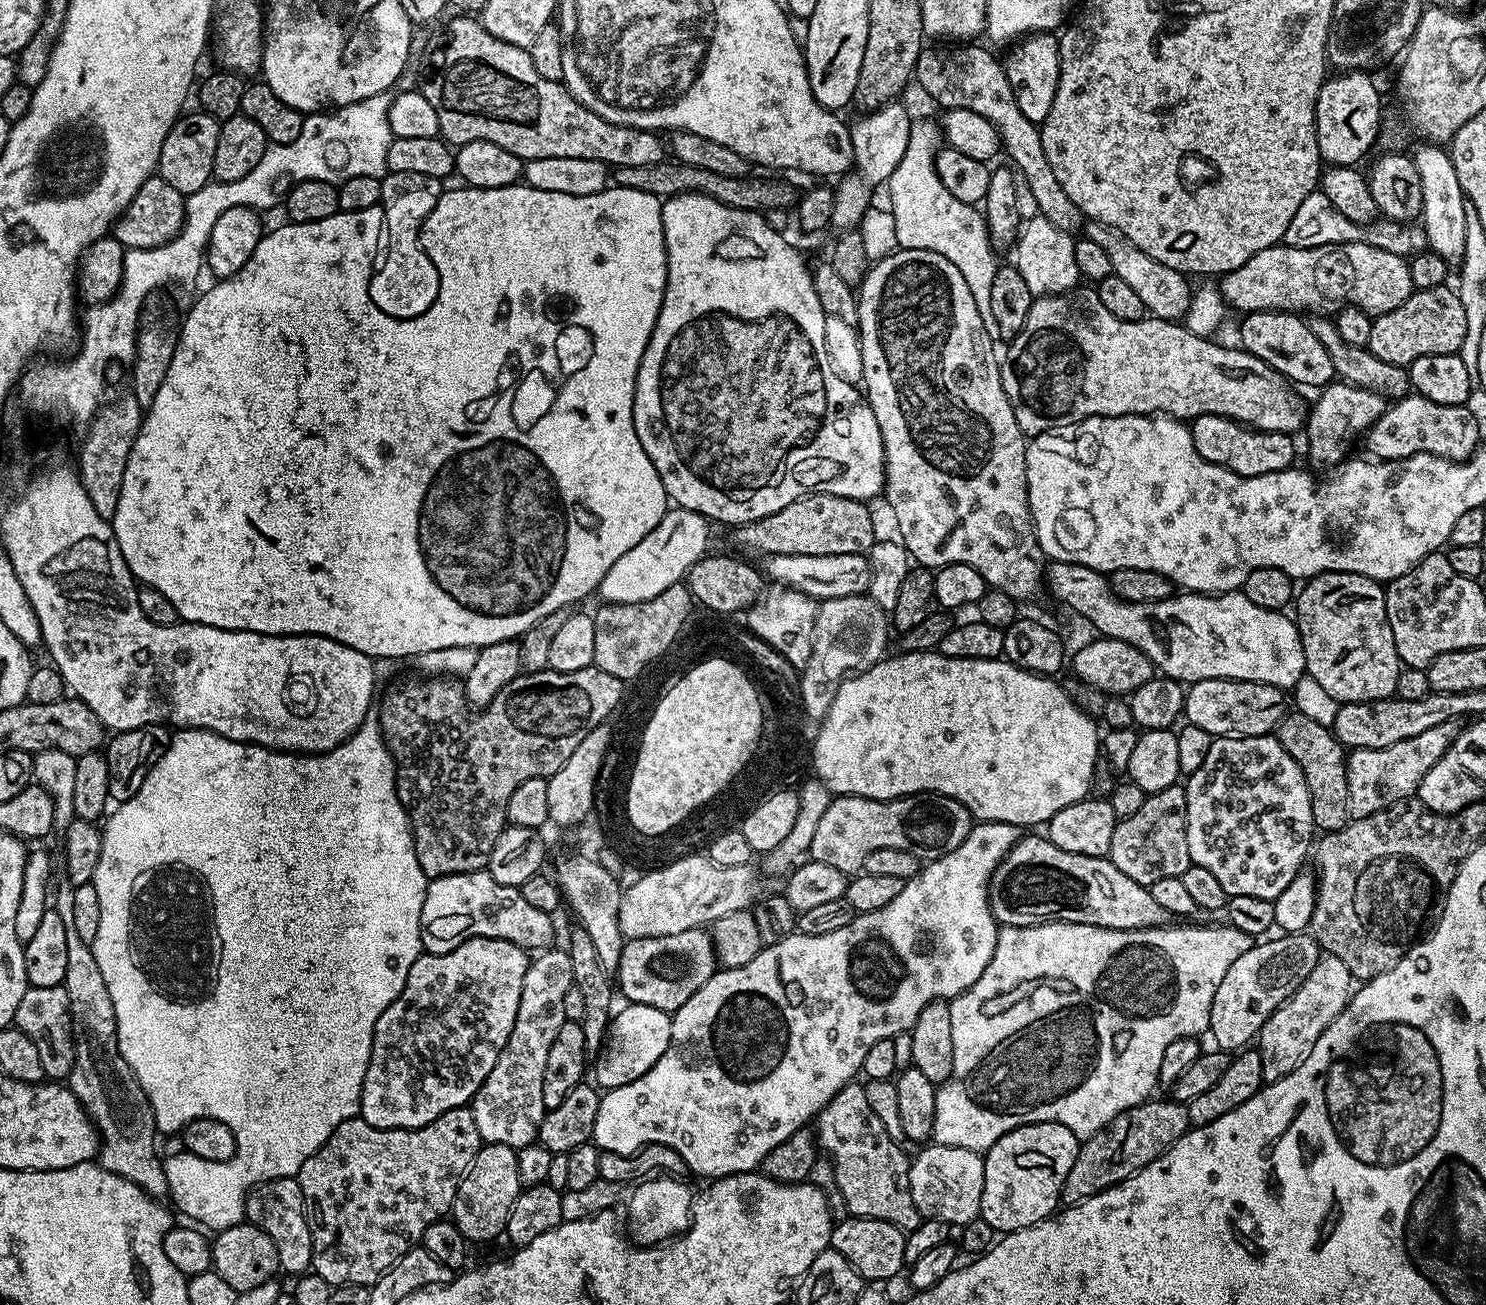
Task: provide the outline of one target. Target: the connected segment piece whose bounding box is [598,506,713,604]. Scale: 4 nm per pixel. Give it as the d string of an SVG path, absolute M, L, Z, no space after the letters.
M679 506L669 507L662 522L658 522L658 526L638 542L638 546L630 546L630 550L626 550L610 570L606 570L606 578L602 578L598 589L599 599L605 604L637 604L658 598L662 590L670 590L670 586L681 583L691 567L709 555L711 527L713 525L707 516Z

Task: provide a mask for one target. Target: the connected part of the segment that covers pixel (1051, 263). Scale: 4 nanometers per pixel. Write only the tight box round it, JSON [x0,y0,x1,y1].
[1014,215,1081,297]

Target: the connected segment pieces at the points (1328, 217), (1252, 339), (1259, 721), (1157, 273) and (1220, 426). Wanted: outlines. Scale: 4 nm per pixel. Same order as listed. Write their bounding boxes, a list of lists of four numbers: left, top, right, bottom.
[[1283,190,1426,258],[1239,312,1336,390],[1182,680,1286,738],[1082,220,1193,322],[1191,414,1296,476]]

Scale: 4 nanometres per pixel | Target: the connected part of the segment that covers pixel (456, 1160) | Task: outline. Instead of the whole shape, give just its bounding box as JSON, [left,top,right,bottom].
[298,1106,481,1286]

